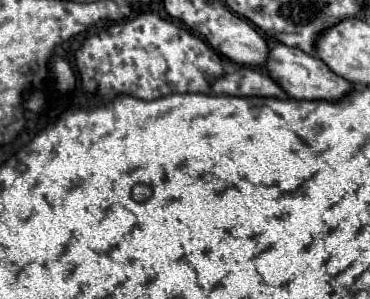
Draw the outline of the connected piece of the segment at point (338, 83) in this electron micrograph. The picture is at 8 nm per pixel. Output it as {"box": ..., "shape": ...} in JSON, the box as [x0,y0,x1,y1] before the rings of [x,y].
{"box":[266,43,352,101],"shape":[[[278,43],[276,47],[272,47],[268,51],[268,59],[266,59],[266,71],[268,75],[294,99],[326,99],[326,101],[336,101],[340,97],[344,97],[350,89],[352,83],[348,83],[342,77],[336,77],[336,73],[332,73],[318,57],[308,55],[300,49],[294,47],[286,47],[282,43]]]}

